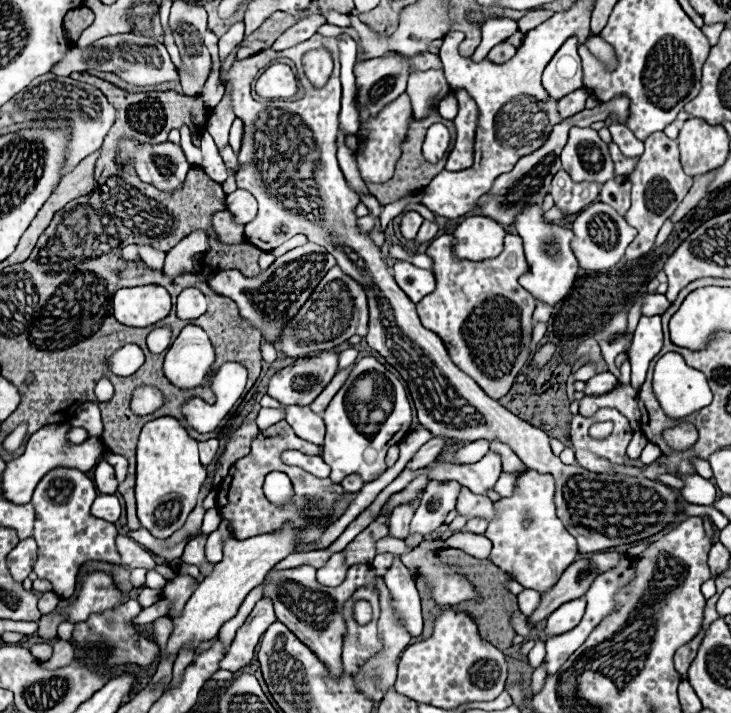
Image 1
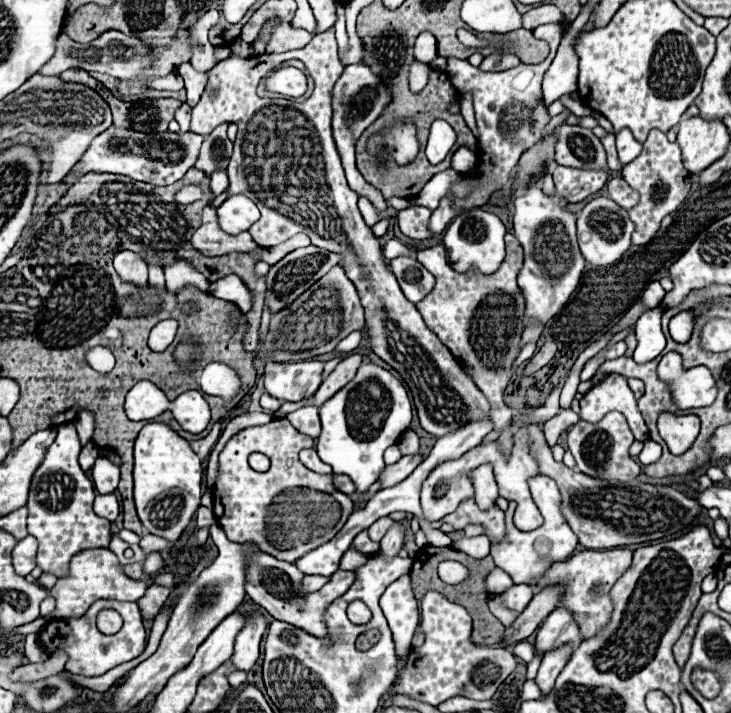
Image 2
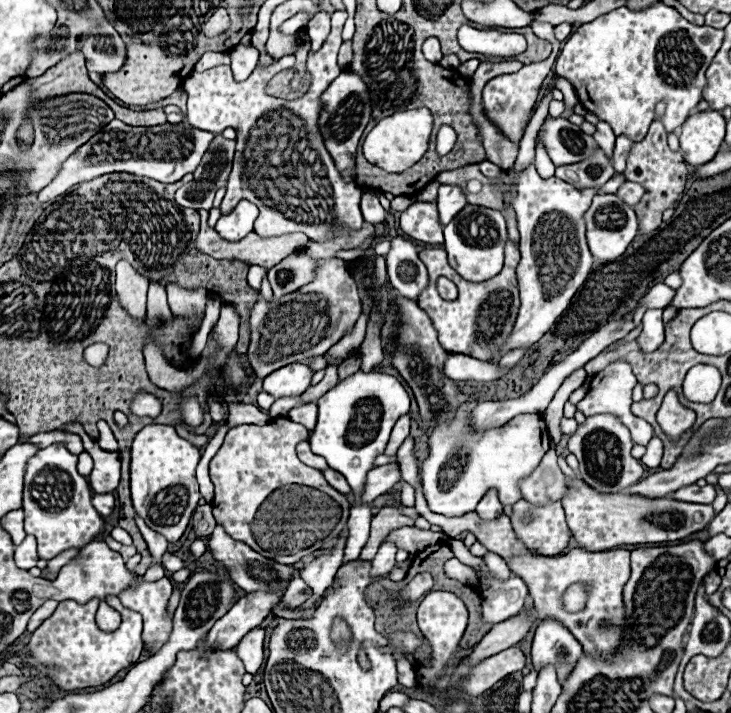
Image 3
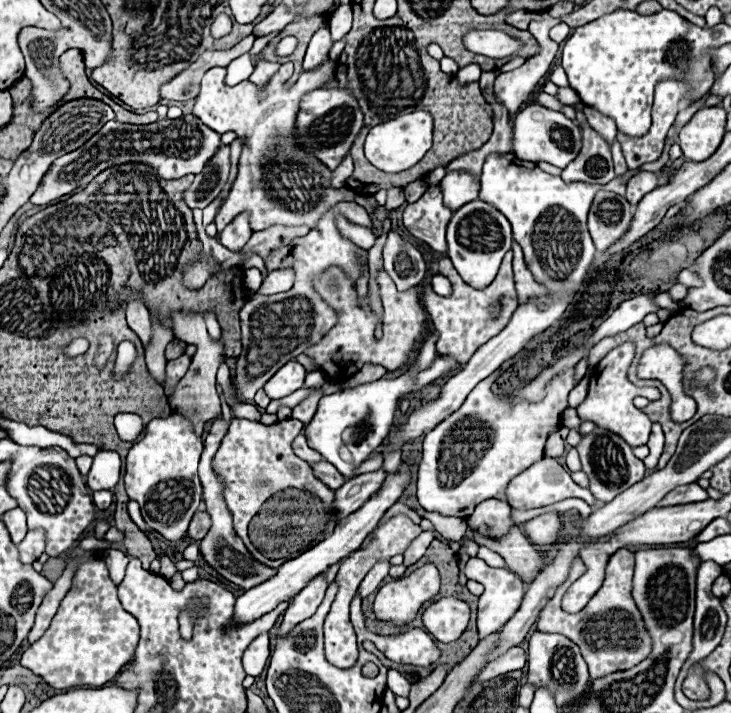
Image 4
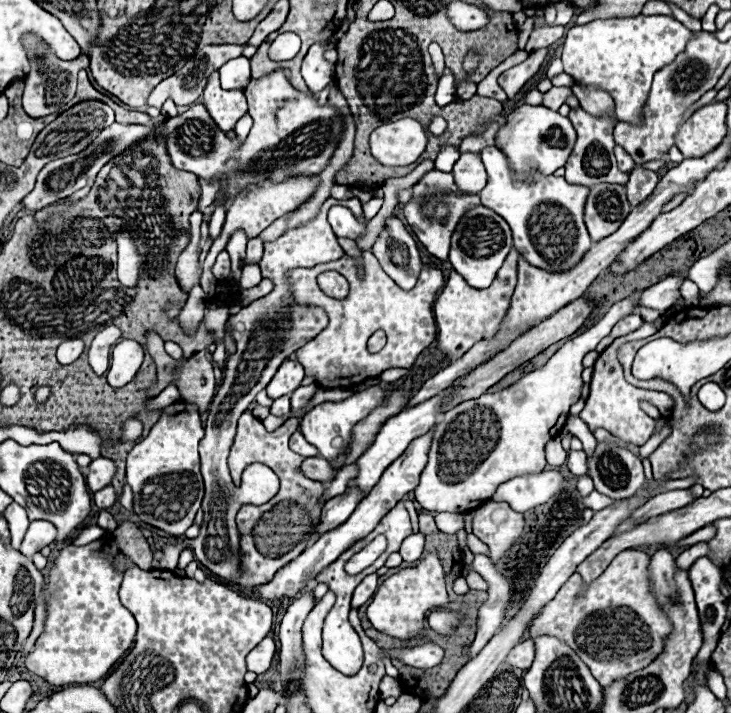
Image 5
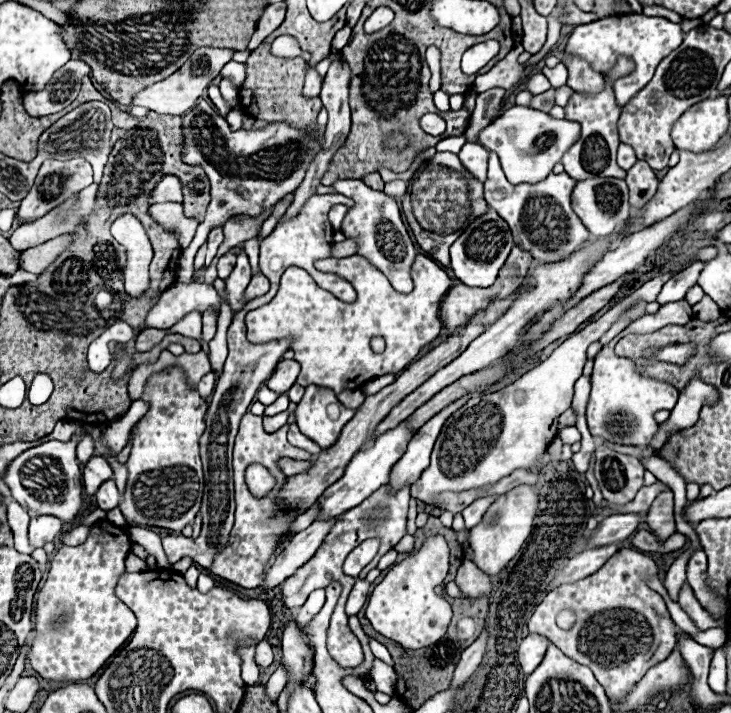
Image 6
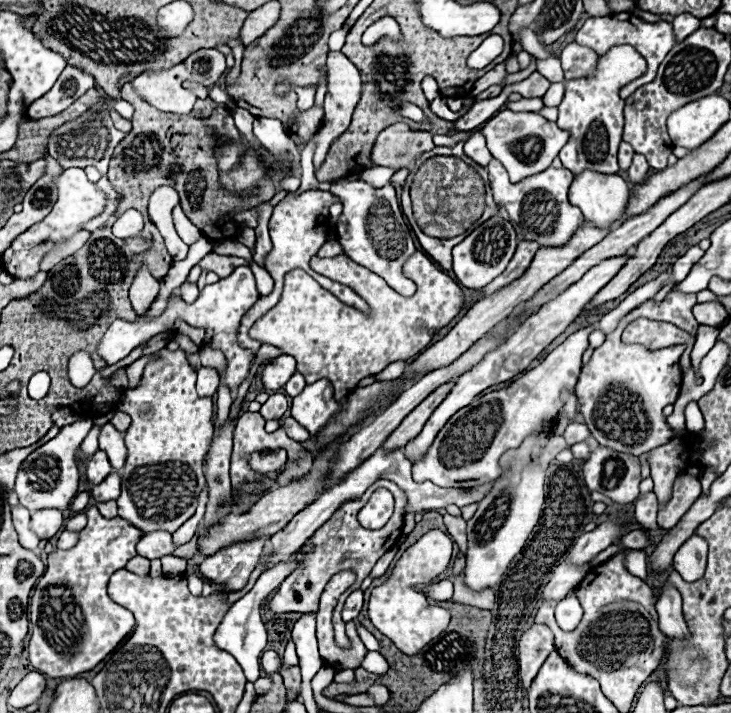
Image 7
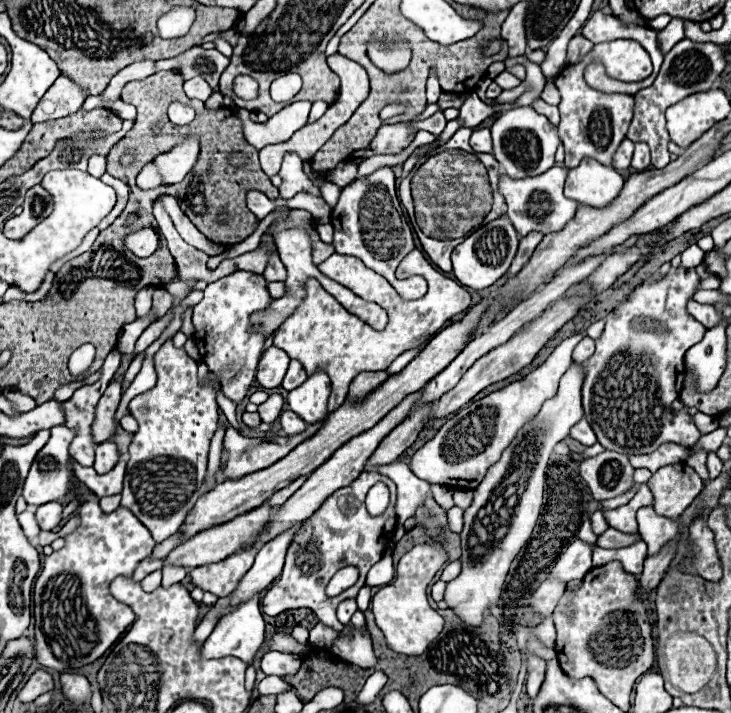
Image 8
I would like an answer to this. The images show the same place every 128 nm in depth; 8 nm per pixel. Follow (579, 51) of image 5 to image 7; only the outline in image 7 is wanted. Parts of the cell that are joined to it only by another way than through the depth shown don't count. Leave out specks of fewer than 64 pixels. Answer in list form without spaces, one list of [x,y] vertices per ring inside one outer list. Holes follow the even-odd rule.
[[[622,12],[622,14],[612,14],[612,16],[602,16],[602,18],[588,18],[584,22],[584,26],[576,32],[576,40],[580,46],[586,46],[586,48],[592,48],[596,54],[606,54],[612,46],[620,46],[620,44],[630,44],[634,46],[648,62],[648,74],[642,74],[642,78],[636,78],[632,80],[630,84],[622,86],[619,91],[619,95],[622,98],[628,98],[636,88],[648,84],[654,80],[656,76],[656,70],[660,66],[660,62],[664,60],[664,56],[672,50],[672,46],[676,44],[676,36],[674,36],[674,30],[672,30],[672,24],[670,22],[644,22],[642,18],[636,18],[632,16],[630,12]]]

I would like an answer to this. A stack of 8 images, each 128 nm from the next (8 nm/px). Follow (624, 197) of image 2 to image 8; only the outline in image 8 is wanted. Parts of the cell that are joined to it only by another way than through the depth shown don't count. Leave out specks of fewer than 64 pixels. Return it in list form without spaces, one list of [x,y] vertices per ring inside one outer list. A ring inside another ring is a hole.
[[[636,144],[634,156],[632,156],[632,168],[636,172],[642,172],[642,170],[650,168],[650,152],[648,152],[646,144]]]

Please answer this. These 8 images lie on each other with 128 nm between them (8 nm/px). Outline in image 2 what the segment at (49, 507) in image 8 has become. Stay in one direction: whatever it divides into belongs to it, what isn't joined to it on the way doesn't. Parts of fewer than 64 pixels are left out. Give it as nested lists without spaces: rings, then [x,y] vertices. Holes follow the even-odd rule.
[[[26,536],[16,544],[12,550],[12,566],[18,576],[26,576],[36,568],[36,550],[38,550],[38,540],[34,536]]]

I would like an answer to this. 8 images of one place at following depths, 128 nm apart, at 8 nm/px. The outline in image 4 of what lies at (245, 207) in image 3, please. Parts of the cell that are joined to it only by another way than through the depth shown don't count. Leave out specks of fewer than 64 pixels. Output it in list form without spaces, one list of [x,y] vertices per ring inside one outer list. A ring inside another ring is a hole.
[[[248,212],[238,214],[238,216],[236,216],[236,218],[218,234],[220,242],[222,242],[226,248],[238,252],[238,250],[248,242],[248,236],[252,234],[250,218],[248,218],[248,216],[250,216]]]

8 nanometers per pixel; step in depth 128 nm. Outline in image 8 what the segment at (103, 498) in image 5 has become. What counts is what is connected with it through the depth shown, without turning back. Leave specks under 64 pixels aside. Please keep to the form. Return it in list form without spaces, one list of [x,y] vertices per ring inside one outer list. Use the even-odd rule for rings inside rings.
[[[120,460],[116,464],[116,468],[112,468],[112,472],[108,472],[104,476],[96,474],[94,468],[86,468],[86,466],[80,466],[80,464],[74,462],[74,474],[76,474],[76,478],[82,484],[86,484],[98,498],[120,494],[124,472],[126,472],[126,462],[124,460]]]

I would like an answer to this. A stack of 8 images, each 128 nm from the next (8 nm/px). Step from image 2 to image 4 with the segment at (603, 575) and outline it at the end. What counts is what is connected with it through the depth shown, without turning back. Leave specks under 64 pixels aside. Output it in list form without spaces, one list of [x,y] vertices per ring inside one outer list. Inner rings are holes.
[[[512,526],[508,534],[496,540],[482,536],[474,530],[474,542],[498,552],[506,560],[508,570],[516,572],[522,580],[534,580],[536,574],[542,570],[544,558],[538,550],[534,550],[534,546],[528,542],[528,538],[520,532],[518,526]],[[620,548],[620,552],[612,554],[606,566],[606,578],[602,588],[592,596],[588,606],[578,612],[578,614],[566,614],[560,608],[562,594],[568,590],[568,586],[584,574],[584,562],[582,558],[574,558],[570,566],[570,574],[564,584],[556,588],[556,594],[548,600],[548,604],[542,608],[540,618],[538,618],[538,630],[540,632],[560,632],[568,636],[574,644],[580,646],[582,656],[590,668],[590,676],[606,676],[608,672],[620,672],[628,670],[640,660],[644,660],[650,654],[652,642],[648,640],[648,634],[644,632],[644,622],[642,616],[630,596],[632,592],[632,572],[634,572],[634,554],[626,548]]]

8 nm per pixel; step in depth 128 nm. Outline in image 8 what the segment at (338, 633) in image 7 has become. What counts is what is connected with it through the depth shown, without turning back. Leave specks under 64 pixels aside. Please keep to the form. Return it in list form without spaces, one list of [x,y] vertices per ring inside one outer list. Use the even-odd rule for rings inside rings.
[[[362,472],[360,478],[356,478],[350,486],[344,486],[340,490],[336,490],[314,514],[312,518],[304,524],[300,536],[296,536],[296,540],[292,542],[288,554],[286,554],[286,564],[284,564],[284,572],[278,580],[272,582],[272,586],[266,590],[264,598],[262,598],[262,610],[268,616],[278,616],[286,610],[298,610],[298,608],[310,608],[320,622],[324,622],[326,626],[332,626],[334,630],[342,630],[344,624],[338,622],[336,618],[336,608],[340,604],[340,600],[346,600],[348,596],[356,596],[358,590],[364,586],[366,574],[370,570],[370,566],[374,566],[390,538],[392,532],[396,530],[396,486],[390,478],[380,476],[376,472]],[[376,482],[384,482],[390,488],[390,506],[388,510],[378,516],[372,518],[366,512],[364,506],[364,498],[366,492],[376,484]],[[344,566],[356,566],[360,570],[360,578],[358,582],[344,590],[342,594],[328,598],[326,596],[326,584],[330,582],[330,578]]]

